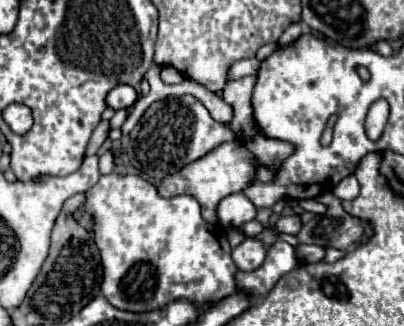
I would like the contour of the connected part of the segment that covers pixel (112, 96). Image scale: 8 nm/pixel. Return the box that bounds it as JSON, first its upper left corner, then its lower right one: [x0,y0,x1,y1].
[106,85,138,111]

